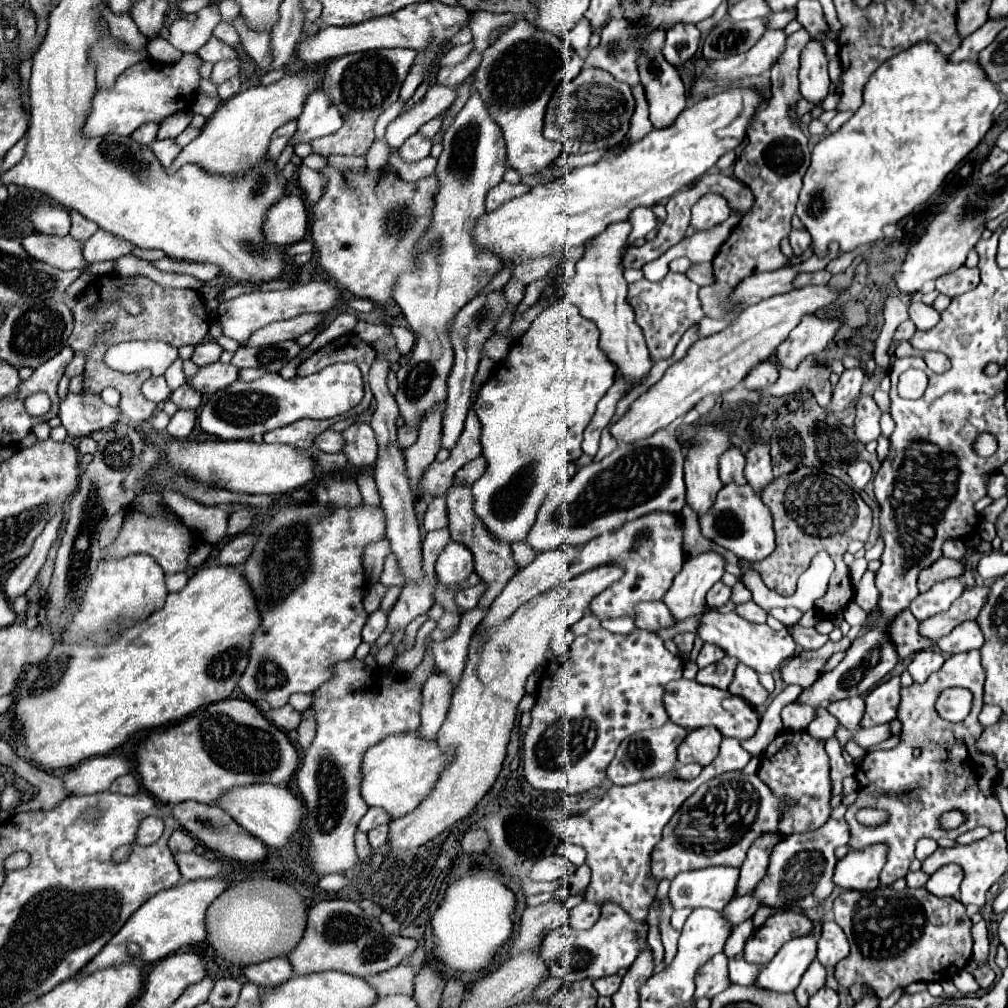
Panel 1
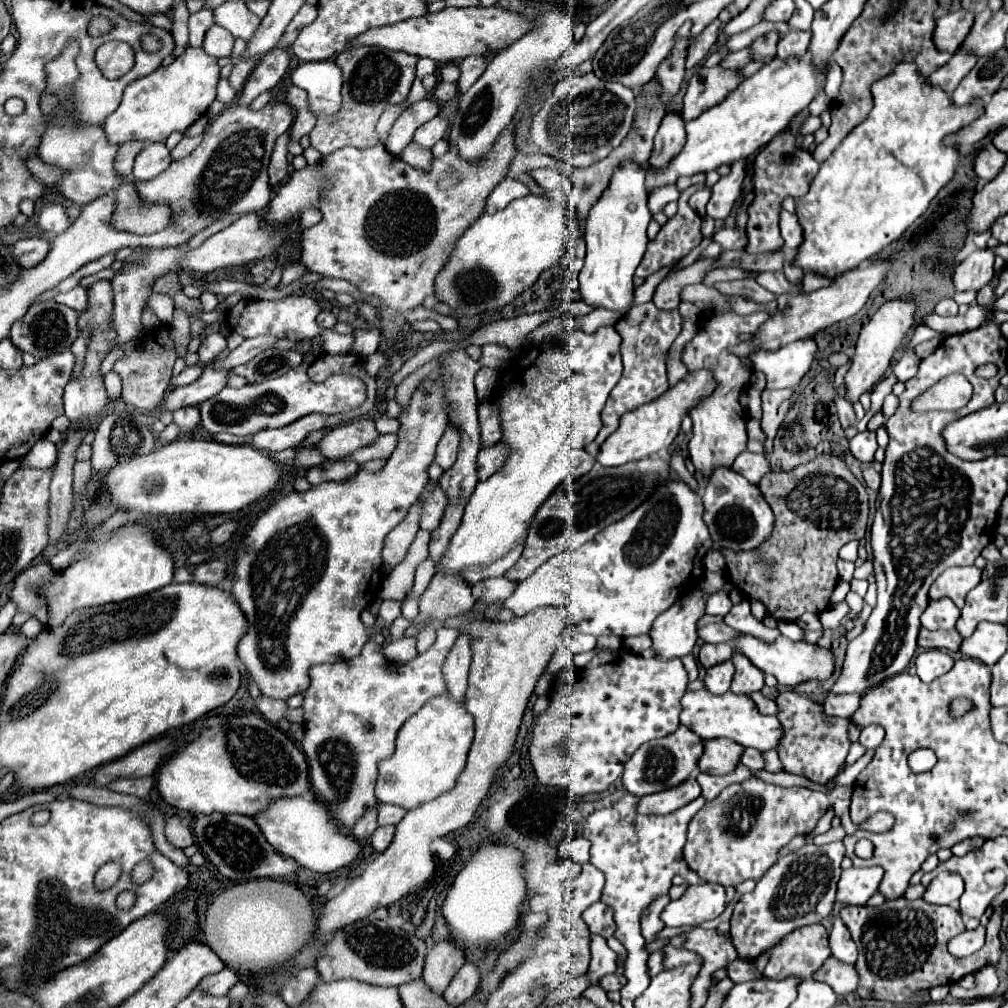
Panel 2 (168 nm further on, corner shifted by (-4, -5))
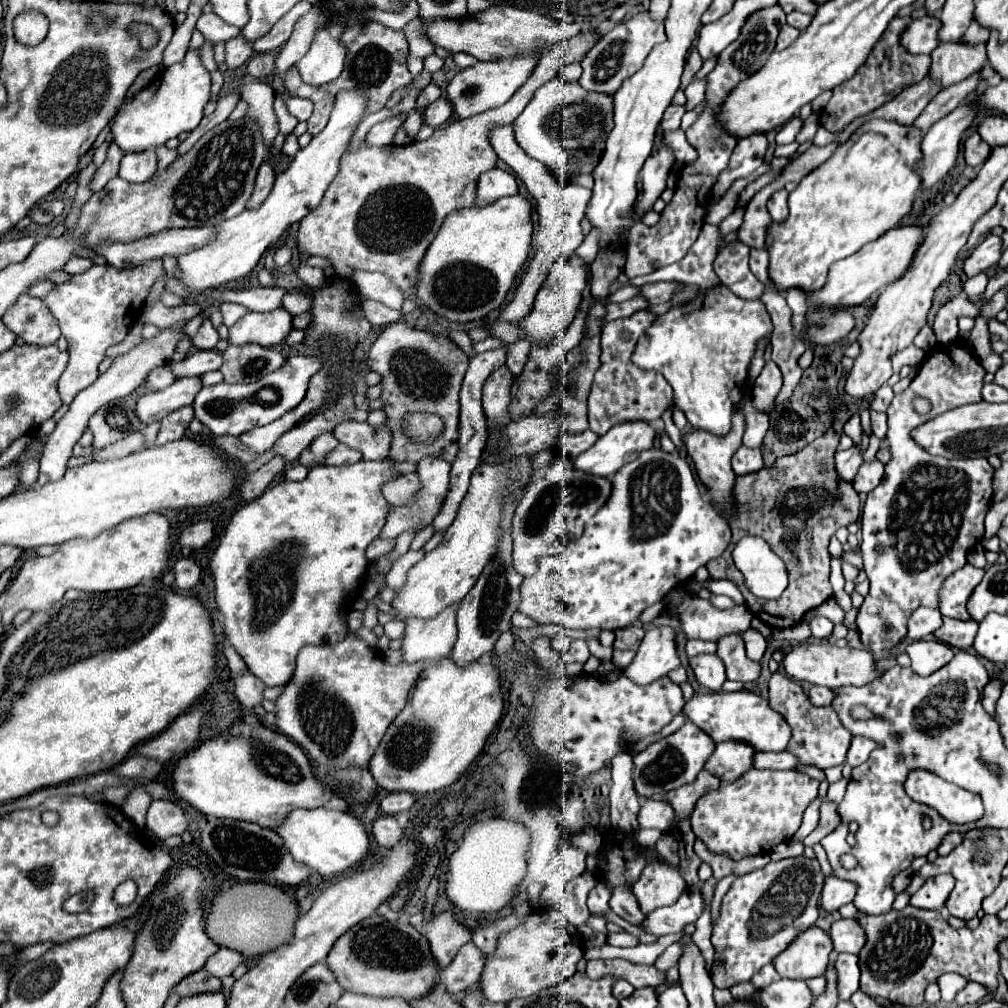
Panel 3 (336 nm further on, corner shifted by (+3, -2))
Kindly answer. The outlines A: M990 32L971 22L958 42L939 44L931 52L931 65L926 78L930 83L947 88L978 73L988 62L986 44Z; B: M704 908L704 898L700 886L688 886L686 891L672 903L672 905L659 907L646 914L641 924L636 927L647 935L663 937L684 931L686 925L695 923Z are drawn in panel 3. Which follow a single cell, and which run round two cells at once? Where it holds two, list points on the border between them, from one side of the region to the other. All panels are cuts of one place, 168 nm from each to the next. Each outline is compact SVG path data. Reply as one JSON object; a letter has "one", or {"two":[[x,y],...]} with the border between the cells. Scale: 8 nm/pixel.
{"A":{"two":[[958,41],[964,44],[985,44]]},"B":"one"}

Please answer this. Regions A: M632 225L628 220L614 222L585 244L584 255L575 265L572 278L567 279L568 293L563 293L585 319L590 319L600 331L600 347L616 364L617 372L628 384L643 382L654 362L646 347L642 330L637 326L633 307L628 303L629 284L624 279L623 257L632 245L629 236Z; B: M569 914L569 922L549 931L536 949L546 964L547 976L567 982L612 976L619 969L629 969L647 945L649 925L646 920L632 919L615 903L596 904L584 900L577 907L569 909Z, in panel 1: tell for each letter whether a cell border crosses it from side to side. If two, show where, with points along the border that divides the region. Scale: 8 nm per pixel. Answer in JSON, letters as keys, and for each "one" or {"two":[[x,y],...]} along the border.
{"A":"one","B":{"two":[[601,904],[599,916],[591,926],[585,929],[578,929],[568,923]]}}

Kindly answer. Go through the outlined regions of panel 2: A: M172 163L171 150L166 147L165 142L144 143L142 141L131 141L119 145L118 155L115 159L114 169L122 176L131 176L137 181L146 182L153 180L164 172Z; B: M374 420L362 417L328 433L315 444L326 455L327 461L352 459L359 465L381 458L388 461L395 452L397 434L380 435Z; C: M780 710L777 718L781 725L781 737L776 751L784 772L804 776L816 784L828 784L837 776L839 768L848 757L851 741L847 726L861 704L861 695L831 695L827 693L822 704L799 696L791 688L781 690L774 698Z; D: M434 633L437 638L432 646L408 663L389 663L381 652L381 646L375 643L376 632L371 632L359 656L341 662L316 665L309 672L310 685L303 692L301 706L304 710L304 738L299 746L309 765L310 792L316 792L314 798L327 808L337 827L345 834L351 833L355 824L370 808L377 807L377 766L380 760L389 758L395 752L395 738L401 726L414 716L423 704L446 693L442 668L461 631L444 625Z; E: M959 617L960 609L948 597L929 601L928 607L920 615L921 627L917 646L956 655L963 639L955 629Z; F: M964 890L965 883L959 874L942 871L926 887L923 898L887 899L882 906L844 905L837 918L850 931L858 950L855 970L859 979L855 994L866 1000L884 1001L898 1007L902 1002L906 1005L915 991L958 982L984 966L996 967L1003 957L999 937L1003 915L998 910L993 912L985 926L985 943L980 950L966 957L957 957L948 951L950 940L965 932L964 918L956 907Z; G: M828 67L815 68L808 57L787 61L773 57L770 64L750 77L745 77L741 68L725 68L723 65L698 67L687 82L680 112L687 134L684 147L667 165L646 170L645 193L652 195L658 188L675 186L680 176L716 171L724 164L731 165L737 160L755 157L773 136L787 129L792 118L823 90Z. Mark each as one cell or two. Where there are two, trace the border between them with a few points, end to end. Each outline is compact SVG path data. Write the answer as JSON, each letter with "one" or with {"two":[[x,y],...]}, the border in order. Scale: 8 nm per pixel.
{"A":{"two":[[147,143],[135,156],[131,175]]},"B":{"two":[[380,435],[369,445],[356,450],[350,456],[351,458]]},"C":{"two":[[822,704],[822,710],[828,715],[845,718],[848,721]]},"D":"one","E":{"two":[[921,627],[931,630],[939,628],[954,629]]},"F":{"two":[[922,899],[934,904],[950,904],[955,906]]},"G":{"two":[[744,76],[735,89],[718,103],[685,122]]}}

